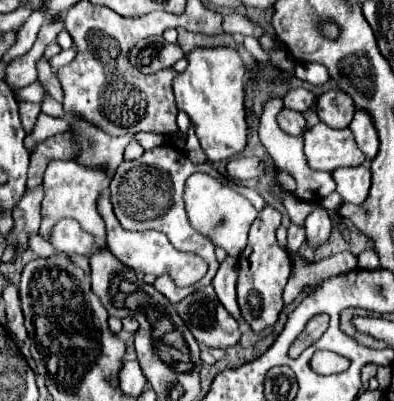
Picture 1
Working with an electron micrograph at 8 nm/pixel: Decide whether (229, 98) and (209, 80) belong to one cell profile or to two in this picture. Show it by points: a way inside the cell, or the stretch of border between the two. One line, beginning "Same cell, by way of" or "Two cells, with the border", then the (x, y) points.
Same cell, by way of (213, 95)

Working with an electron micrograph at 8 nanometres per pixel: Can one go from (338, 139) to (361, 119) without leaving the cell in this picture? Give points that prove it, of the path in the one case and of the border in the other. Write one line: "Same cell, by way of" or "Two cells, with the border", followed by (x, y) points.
Two cells, with the border (349, 127), (354, 133), (355, 141), (358, 143), (360, 150), (366, 155), (366, 164)

